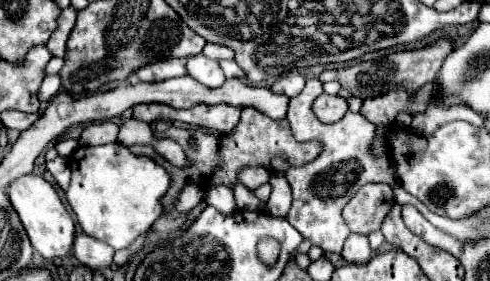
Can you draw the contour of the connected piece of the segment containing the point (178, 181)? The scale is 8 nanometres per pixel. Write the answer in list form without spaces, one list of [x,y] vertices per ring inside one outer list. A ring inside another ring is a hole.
[[[245,107],[243,113],[241,113],[241,121],[239,125],[235,127],[235,133],[231,133],[231,137],[215,137],[203,129],[179,129],[179,127],[173,127],[173,121],[165,121],[167,125],[171,125],[169,133],[155,133],[157,137],[171,137],[175,141],[179,141],[179,145],[183,149],[187,149],[187,157],[191,157],[191,161],[195,161],[195,165],[191,165],[191,169],[187,171],[181,171],[181,169],[175,169],[173,165],[167,165],[167,161],[163,161],[159,155],[151,153],[151,149],[147,149],[145,145],[131,145],[129,149],[133,153],[139,153],[139,155],[149,155],[153,157],[159,165],[163,165],[163,169],[171,175],[171,187],[169,191],[165,193],[165,197],[161,199],[163,207],[167,213],[163,213],[155,223],[153,223],[153,231],[147,239],[147,247],[155,247],[159,243],[165,241],[165,235],[175,231],[177,227],[181,227],[185,223],[185,217],[187,215],[173,215],[171,213],[171,205],[177,197],[177,193],[181,191],[181,187],[189,181],[201,185],[203,183],[203,189],[211,187],[211,185],[229,185],[233,187],[233,183],[237,181],[237,171],[245,165],[263,165],[267,167],[269,171],[275,171],[275,169],[287,169],[291,165],[299,165],[299,163],[307,163],[311,161],[313,157],[319,155],[321,151],[321,143],[318,141],[310,141],[306,143],[297,143],[295,139],[291,139],[291,129],[287,125],[287,119],[283,121],[271,121],[267,115],[259,113],[257,109],[251,109],[251,107]],[[201,179],[201,181],[197,181]]]

